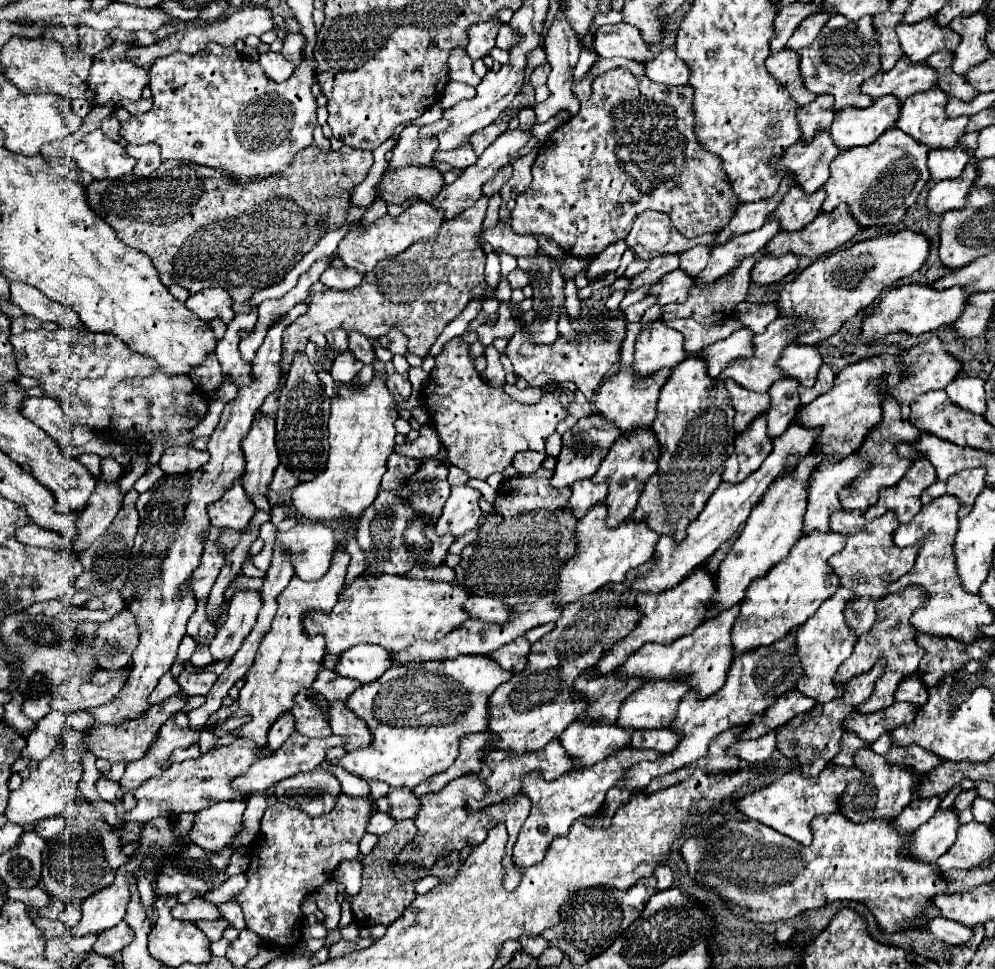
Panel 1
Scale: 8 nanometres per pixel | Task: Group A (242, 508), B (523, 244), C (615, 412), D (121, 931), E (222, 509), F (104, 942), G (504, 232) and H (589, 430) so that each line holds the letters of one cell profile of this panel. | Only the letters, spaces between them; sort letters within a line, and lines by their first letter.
A E
B G
C
D F
H

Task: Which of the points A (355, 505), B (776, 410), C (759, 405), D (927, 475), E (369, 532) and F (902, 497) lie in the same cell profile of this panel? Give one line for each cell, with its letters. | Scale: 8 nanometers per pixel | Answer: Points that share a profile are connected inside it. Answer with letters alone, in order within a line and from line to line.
A
B
C
D F
E

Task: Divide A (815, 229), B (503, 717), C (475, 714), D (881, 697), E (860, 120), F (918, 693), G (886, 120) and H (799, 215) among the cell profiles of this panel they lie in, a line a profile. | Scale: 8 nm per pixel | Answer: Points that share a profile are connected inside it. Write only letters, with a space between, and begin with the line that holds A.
A
B
C
D
E G
F
H

